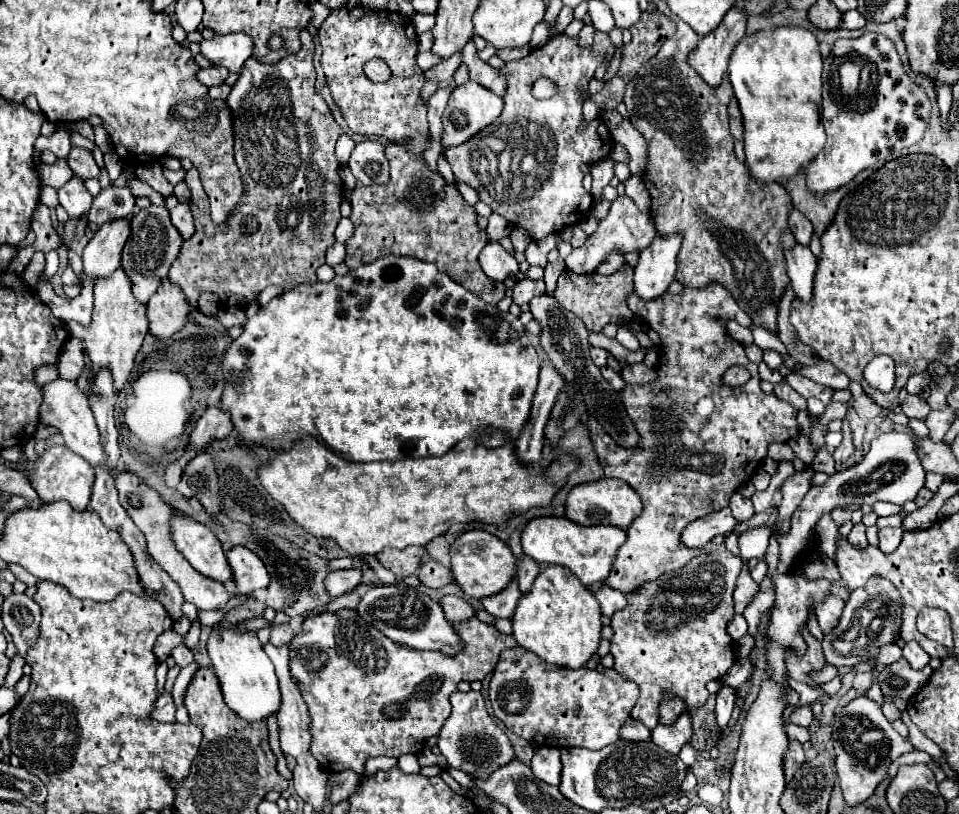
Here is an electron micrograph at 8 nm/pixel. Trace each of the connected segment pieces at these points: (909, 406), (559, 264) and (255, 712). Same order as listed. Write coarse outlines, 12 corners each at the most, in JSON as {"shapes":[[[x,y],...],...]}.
{"shapes":[[[917,394],[901,404],[909,418],[925,420],[929,404]],[[559,258],[545,266],[547,296],[555,294],[555,282],[565,270],[565,262]],[[213,626],[207,652],[227,706],[249,722],[279,710],[255,630]]]}

